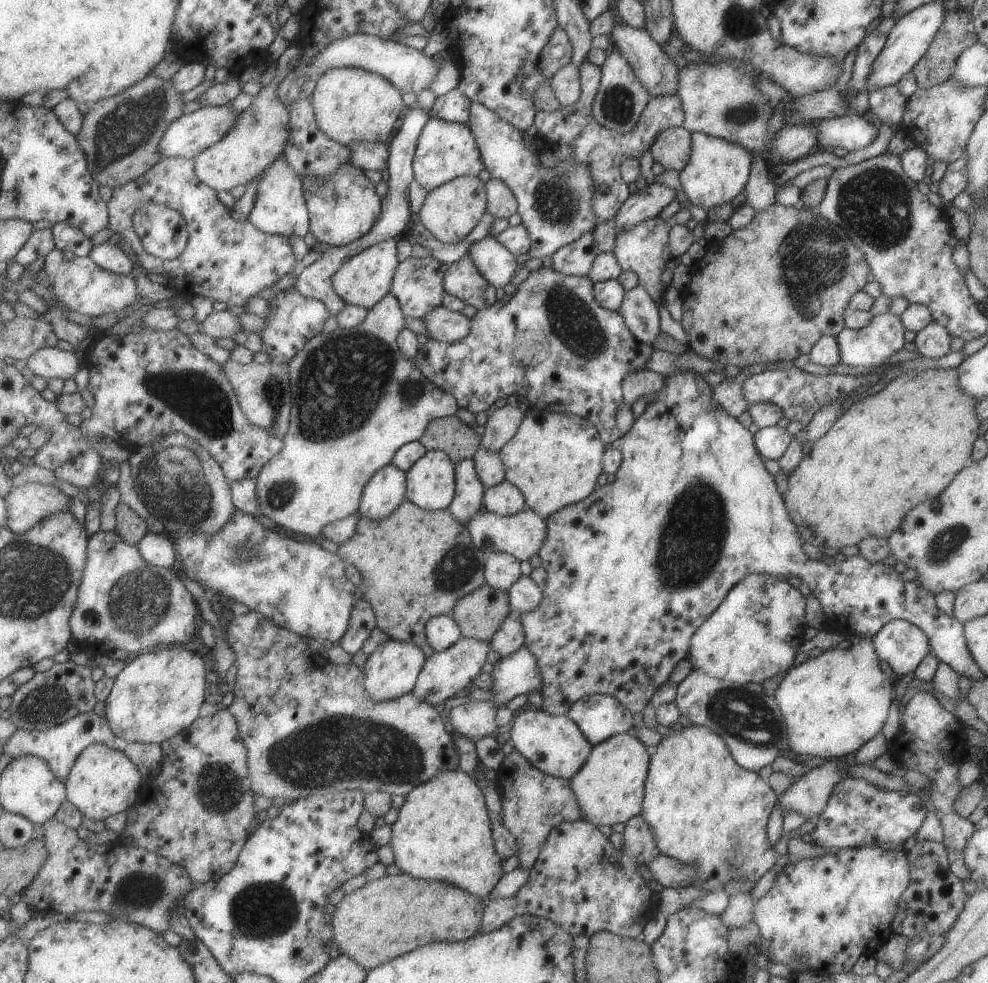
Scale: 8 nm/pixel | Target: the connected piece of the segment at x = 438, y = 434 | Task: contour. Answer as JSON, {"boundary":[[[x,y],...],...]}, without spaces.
{"boundary":[[[457,418],[435,419],[420,438],[428,451],[445,451],[455,464],[473,459],[481,447],[480,427],[472,427]]]}

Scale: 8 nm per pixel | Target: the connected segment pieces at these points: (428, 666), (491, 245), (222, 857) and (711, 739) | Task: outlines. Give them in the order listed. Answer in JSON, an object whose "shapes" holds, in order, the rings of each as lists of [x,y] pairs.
{"shapes":[[[[465,637],[459,639],[451,648],[444,651],[435,651],[431,658],[427,659],[421,674],[419,675],[415,696],[427,701],[431,705],[441,704],[447,698],[457,696],[461,690],[473,689],[477,676],[483,674],[483,666],[487,662],[487,654],[491,652],[492,644],[489,641]]],[[[486,235],[468,250],[481,274],[497,288],[507,286],[517,272],[517,258],[496,237]]],[[[220,706],[214,715],[201,717],[187,730],[177,733],[162,743],[165,756],[161,772],[154,778],[153,792],[147,806],[136,800],[127,810],[128,823],[120,838],[132,839],[135,847],[156,852],[188,870],[196,885],[219,880],[237,865],[245,842],[259,826],[255,794],[248,762],[248,746],[245,744],[238,718],[230,707]]],[[[690,725],[683,727],[682,730],[673,731],[656,743],[655,753],[651,756],[651,762],[648,764],[647,778],[644,780],[644,802],[641,807],[640,815],[648,821],[652,829],[654,843],[661,855],[665,855],[681,863],[689,863],[694,866],[696,876],[694,877],[694,887],[705,889],[706,892],[715,890],[716,888],[724,888],[727,882],[737,880],[755,880],[757,881],[773,864],[775,864],[776,852],[769,845],[769,840],[765,834],[765,824],[767,817],[775,803],[775,794],[769,787],[767,782],[761,778],[755,771],[750,771],[739,766],[731,756],[730,750],[723,742],[721,737],[718,737],[714,732],[711,732],[704,726]]]]}

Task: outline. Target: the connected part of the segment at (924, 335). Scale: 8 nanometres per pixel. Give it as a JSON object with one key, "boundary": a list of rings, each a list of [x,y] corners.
{"boundary":[[[933,320],[918,330],[914,338],[915,350],[925,358],[938,359],[947,355],[950,352],[949,342],[951,342],[949,333]]]}

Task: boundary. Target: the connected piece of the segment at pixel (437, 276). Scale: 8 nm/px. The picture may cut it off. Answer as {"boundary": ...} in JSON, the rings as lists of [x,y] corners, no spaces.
{"boundary":[[[407,257],[400,262],[391,292],[400,300],[407,317],[424,319],[431,311],[444,304],[447,292],[444,287],[444,278],[448,265],[439,262],[437,257],[413,258]]]}

